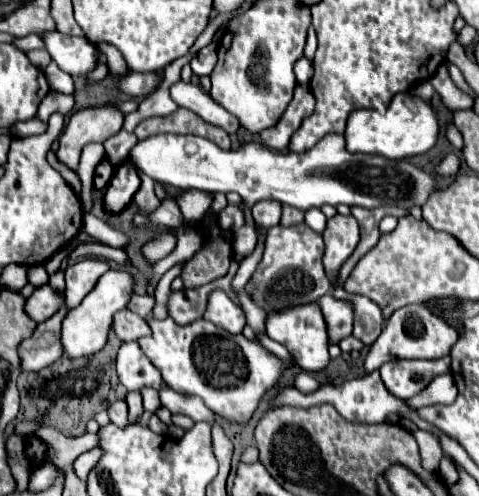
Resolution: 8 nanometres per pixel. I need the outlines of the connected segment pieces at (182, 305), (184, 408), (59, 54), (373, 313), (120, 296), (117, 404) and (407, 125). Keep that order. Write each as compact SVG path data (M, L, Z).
M232 260L229 272L225 275L225 278L219 278L219 280L213 280L211 284L205 284L201 288L195 288L195 290L179 290L179 292L171 292L171 300L169 300L169 316L179 322L179 324L191 324L199 318L203 318L205 314L205 308L207 308L207 298L209 298L209 292L213 292L215 288L221 288L225 290L231 297L233 302L241 307L241 303L231 290L231 278L234 277L238 270L239 265Z
M163 386L161 388L161 404L165 408L169 408L171 414L185 414L185 416L193 418L195 422L199 422L199 420L207 420L209 424L215 422L213 412L197 396L179 394L179 392L173 392L171 388Z
M57 30L39 34L45 42L45 50L51 54L51 58L57 62L61 70L65 70L71 76L87 76L91 70L95 70L95 46L87 38L67 36Z
M335 287L333 290L333 298L349 302L353 306L353 316L355 316L355 324L353 324L353 336L357 340L361 340L365 346L371 346L375 342L375 338L381 334L383 330L383 314L381 308L373 304L373 300L363 298L363 296L353 296L349 292L343 292L343 287Z
M109 270L95 284L93 292L89 292L87 298L77 308L67 312L67 316L63 318L63 330L61 330L61 346L65 356L75 360L81 356L91 356L105 346L107 332L111 330L111 316L127 306L127 300L131 296L131 286L133 286L131 274Z
M115 400L107 406L107 414L111 418L113 424L117 424L119 428L127 426L127 404L123 400Z
M403 92L391 100L391 106L387 108L385 114L371 112L371 110L351 112L345 130L345 144L347 144L347 152L379 154L385 158L401 160L427 152L435 144L437 132L439 132L439 124L431 106L417 96Z

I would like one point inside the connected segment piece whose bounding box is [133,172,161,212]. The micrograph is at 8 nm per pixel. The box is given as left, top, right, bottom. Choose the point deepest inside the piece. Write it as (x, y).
(145, 198)

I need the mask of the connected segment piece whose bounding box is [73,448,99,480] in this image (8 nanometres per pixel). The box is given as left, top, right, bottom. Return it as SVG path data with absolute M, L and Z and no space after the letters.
M93 448L91 452L81 454L81 456L75 460L75 464L73 464L73 470L75 470L77 478L79 478L79 480L85 480L85 478L87 478L87 472L93 468L93 464L97 464L97 460L99 460L99 448Z

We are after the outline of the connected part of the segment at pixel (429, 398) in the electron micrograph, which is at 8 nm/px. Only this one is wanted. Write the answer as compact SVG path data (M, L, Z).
M451 374L447 376L437 376L423 392L419 392L419 396L413 396L411 400L407 400L409 408L423 408L423 406L431 406L431 404L451 404L455 402L457 396L457 386Z

